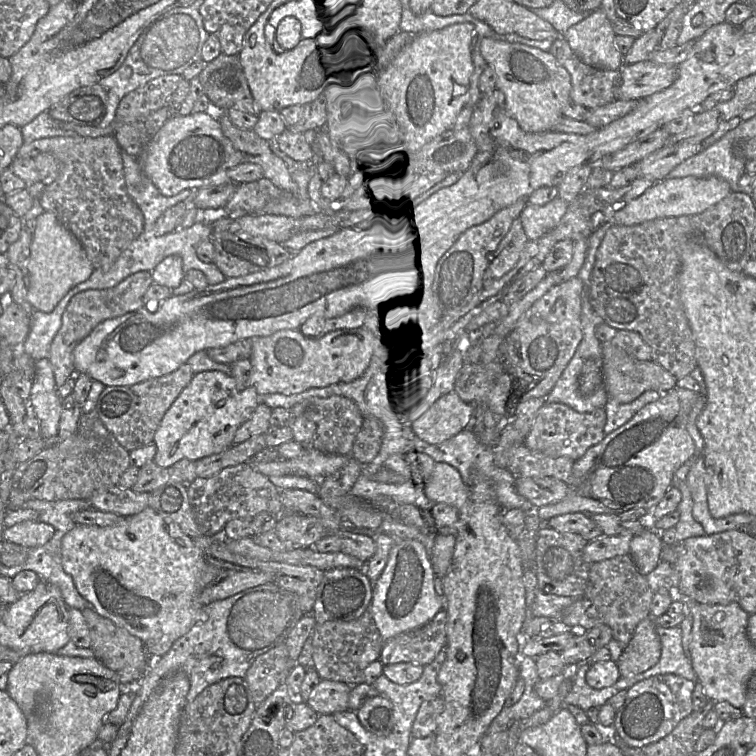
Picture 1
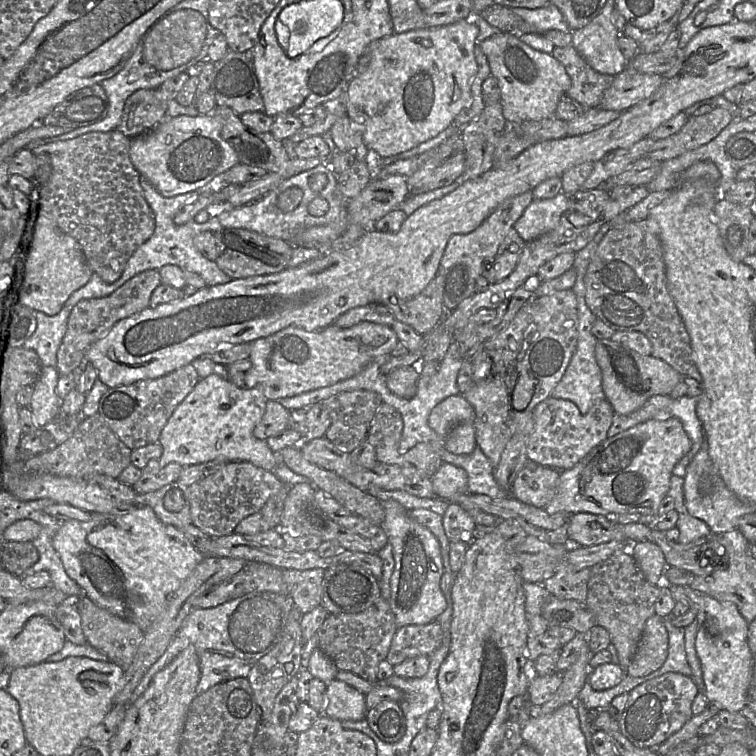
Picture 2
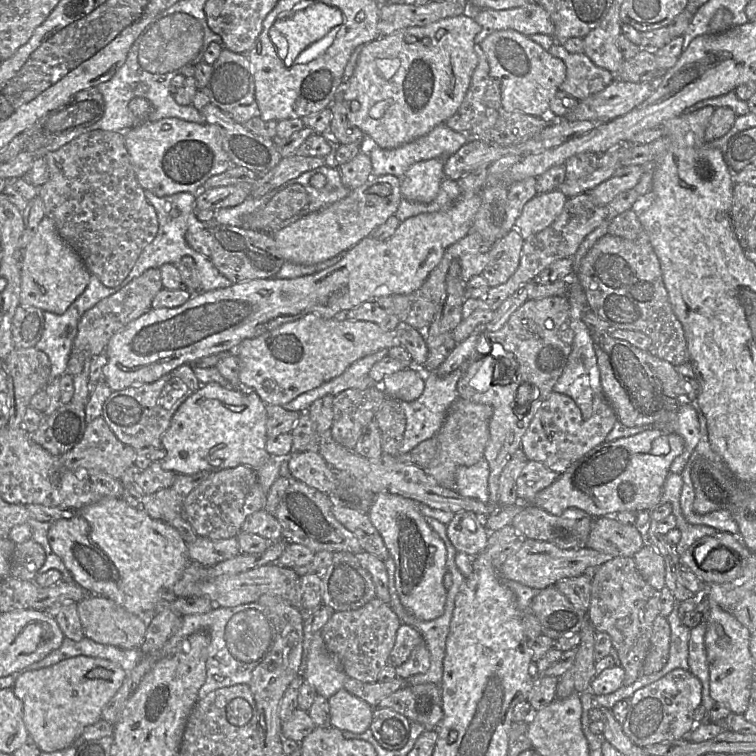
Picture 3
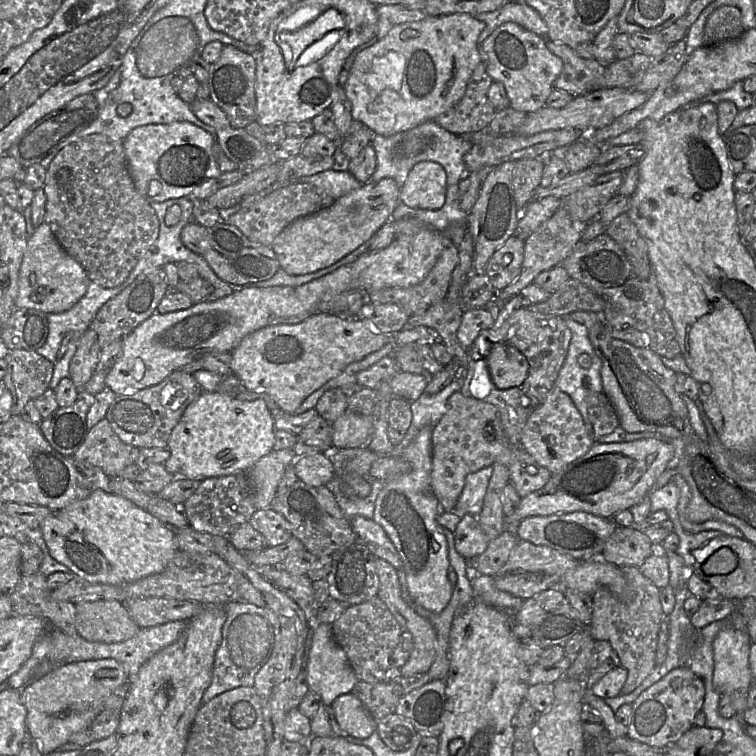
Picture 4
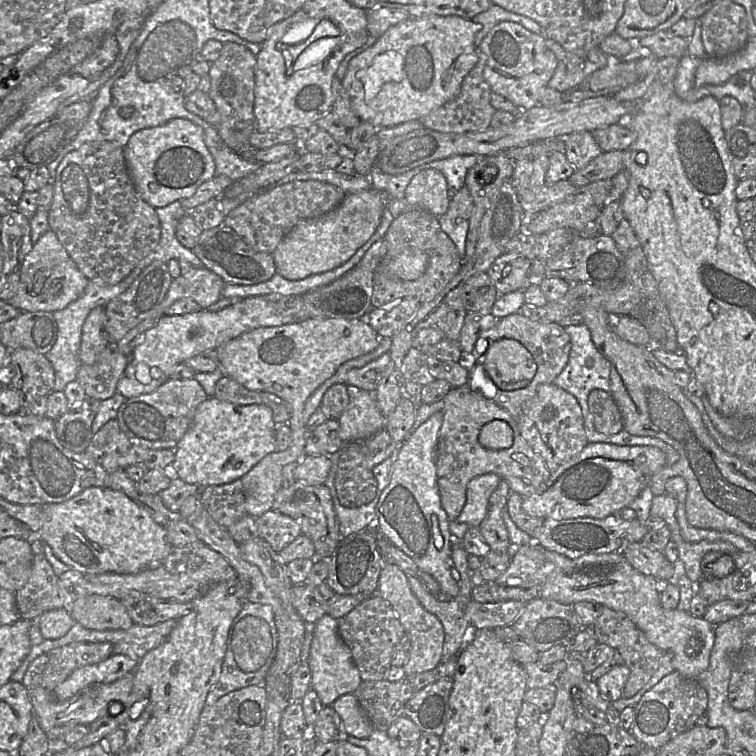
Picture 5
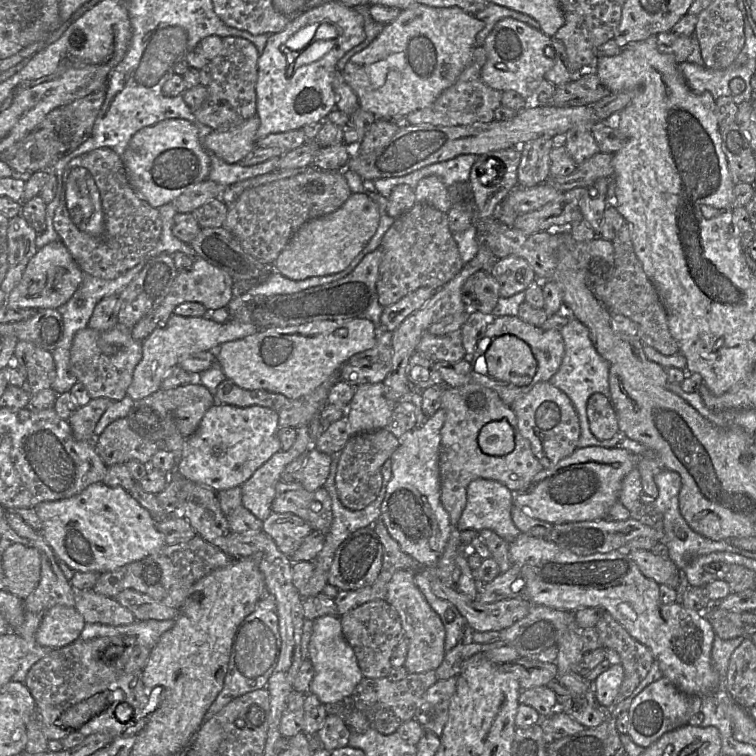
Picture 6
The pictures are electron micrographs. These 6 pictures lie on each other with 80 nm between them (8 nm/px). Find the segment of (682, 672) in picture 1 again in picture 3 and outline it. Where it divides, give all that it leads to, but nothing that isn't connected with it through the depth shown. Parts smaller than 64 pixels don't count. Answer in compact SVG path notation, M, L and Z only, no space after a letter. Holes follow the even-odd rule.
M675 605L672 613L666 617L671 629L669 659L660 671L645 675L649 676L649 680L642 682L640 688L656 682L675 669L690 669L688 656L691 628L682 623L678 609L679 605Z

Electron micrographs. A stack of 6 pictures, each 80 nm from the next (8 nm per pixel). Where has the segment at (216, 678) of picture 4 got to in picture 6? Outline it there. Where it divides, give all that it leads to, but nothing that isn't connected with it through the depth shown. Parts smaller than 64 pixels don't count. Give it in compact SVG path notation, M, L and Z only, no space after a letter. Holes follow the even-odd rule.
M265 594L256 603L254 611L237 629L223 687L204 715L203 722L211 719L233 699L248 692L267 688L268 680L280 657L280 651L281 637L277 606L273 597Z

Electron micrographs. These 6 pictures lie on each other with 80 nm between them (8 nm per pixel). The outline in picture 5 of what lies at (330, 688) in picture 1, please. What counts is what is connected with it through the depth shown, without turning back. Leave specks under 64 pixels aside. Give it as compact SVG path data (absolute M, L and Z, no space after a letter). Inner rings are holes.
M354 694L340 696L332 704L332 708L341 718L348 735L356 738L368 738L374 730Z

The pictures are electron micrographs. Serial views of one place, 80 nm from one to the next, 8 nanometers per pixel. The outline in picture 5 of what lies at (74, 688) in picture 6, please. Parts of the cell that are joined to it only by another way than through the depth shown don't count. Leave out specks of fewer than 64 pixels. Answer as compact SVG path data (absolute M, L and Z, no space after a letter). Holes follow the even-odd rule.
M77 642L53 649L37 657L30 664L22 683L31 699L35 720L44 732L62 726L89 726L103 717L118 716L121 705L129 715L129 708L134 704L133 673L127 674L112 683L93 685L75 697L65 701L59 701L54 695L56 686L68 678L75 670L86 665L100 663L113 654L113 646L110 643Z

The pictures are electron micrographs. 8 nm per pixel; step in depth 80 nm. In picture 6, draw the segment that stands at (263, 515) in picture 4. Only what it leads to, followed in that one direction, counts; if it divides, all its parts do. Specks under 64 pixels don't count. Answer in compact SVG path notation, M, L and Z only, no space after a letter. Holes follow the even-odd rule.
M272 512L262 522L262 531L269 535L278 549L289 558L313 529L295 514Z

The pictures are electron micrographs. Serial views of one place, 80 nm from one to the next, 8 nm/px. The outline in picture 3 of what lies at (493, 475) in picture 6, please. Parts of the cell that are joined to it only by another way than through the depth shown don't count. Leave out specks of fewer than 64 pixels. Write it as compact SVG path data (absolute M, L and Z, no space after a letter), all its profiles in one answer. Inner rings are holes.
M460 398L451 405L441 428L436 434L437 456L425 469L436 483L448 489L455 489L457 468L459 466L472 466L484 458L485 447L489 440L489 421L492 414L491 406ZM528 460L516 482L519 502L531 504L537 493L550 486L559 475L540 462Z

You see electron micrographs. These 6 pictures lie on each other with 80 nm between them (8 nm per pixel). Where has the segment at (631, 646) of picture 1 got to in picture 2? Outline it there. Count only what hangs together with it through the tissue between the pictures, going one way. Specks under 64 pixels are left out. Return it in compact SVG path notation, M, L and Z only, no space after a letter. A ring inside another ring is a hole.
M650 617L644 626L637 651L626 671L632 677L646 676L662 667L669 651L669 636L664 618Z

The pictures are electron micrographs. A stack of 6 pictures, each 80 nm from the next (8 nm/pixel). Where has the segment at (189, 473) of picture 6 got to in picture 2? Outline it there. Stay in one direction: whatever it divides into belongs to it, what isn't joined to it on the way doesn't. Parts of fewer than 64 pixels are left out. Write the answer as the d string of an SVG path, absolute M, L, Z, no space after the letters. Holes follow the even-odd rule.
M217 374L200 378L193 390L178 404L159 440L163 452L160 467L178 463L183 467L209 461L247 461L265 470L272 471L279 464L265 440L254 436L253 430L262 419L267 399L259 387L239 388L230 379Z

